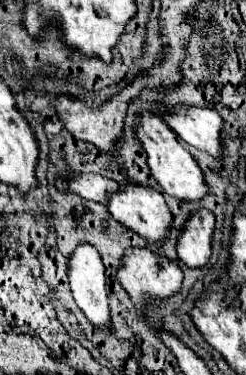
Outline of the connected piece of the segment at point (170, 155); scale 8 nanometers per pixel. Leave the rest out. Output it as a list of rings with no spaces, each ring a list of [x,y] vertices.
[[[143,112],[139,118],[139,124],[135,126],[133,132],[135,140],[143,146],[145,154],[147,154],[147,164],[151,168],[153,178],[161,184],[161,188],[181,200],[199,200],[205,196],[205,180],[201,174],[201,168],[197,166],[197,162],[193,160],[193,156],[179,144],[177,134],[157,116],[151,112]]]

